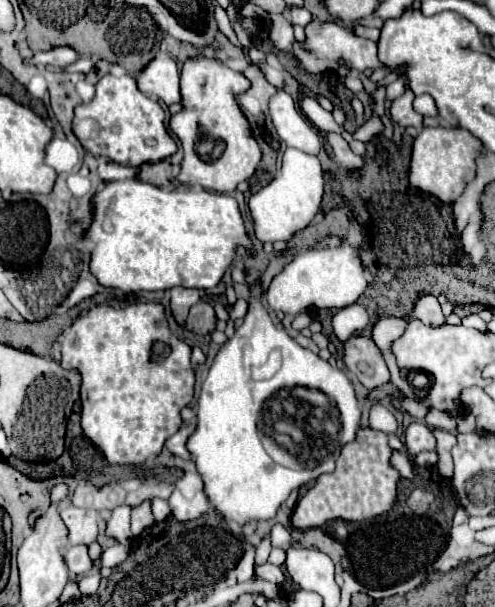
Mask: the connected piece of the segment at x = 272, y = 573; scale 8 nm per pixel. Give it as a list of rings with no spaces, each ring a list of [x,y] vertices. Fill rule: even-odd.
[[[263,563],[263,565],[255,565],[255,577],[259,579],[265,579],[265,581],[271,581],[275,585],[281,585],[285,581],[283,577],[283,571],[271,563]]]

